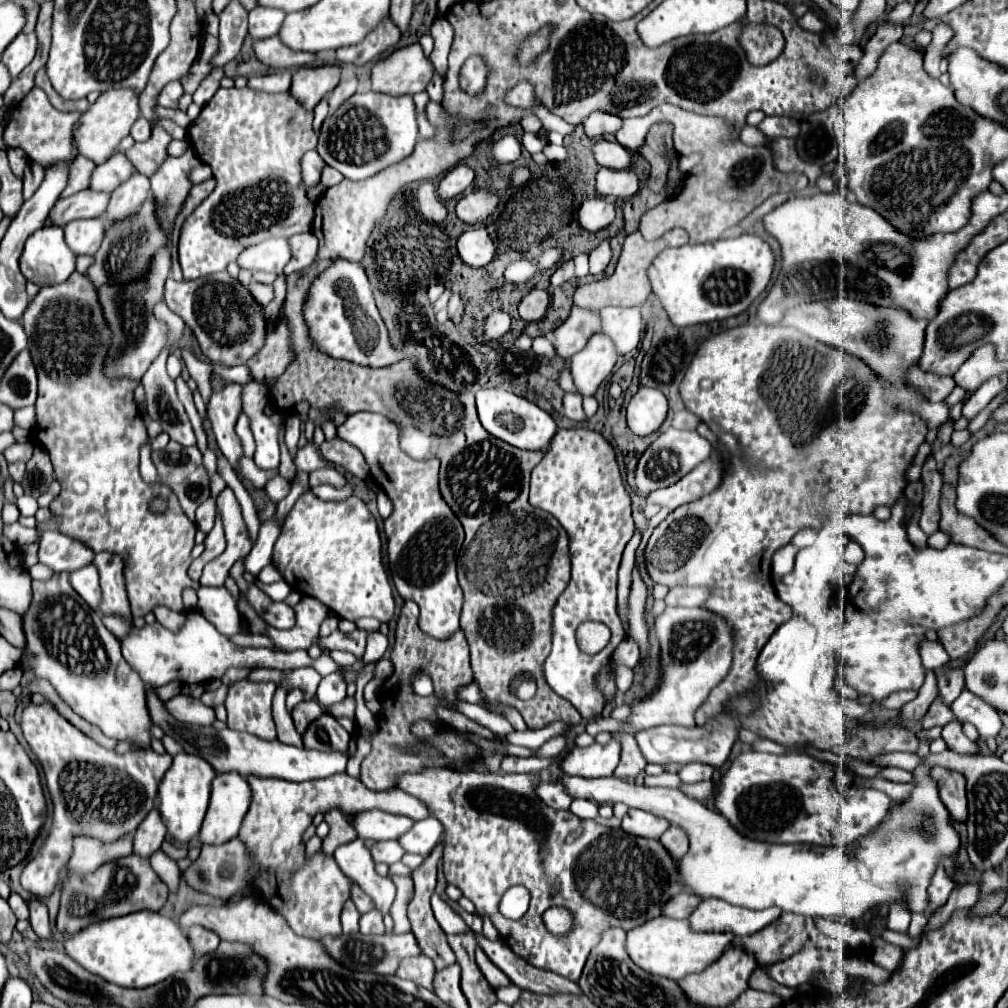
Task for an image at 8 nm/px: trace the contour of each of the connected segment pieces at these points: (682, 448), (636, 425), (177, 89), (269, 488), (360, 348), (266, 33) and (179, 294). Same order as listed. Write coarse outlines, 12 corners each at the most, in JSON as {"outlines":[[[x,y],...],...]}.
{"outlines":[[[666,429],[636,465],[636,489],[668,487],[710,457],[696,431]],[[640,387],[628,403],[632,433],[654,433],[666,419],[660,389]],[[172,81],[162,89],[158,105],[178,109],[184,95],[182,83]],[[272,475],[264,489],[274,503],[288,495],[290,483]],[[334,261],[304,317],[334,359],[404,359],[388,337],[360,263]],[[272,7],[250,11],[252,39],[278,35],[286,13]],[[228,271],[166,279],[164,301],[222,365],[266,343],[266,313]]]}

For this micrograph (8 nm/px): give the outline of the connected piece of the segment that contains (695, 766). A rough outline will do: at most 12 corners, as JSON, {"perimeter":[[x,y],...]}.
{"perimeter":[[688,763],[678,771],[684,783],[708,781],[714,769],[704,763]]}

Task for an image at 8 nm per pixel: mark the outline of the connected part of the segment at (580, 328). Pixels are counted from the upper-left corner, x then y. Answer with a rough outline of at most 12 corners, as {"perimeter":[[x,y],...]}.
{"perimeter":[[574,307],[554,331],[556,353],[570,359],[594,333],[600,311]]}

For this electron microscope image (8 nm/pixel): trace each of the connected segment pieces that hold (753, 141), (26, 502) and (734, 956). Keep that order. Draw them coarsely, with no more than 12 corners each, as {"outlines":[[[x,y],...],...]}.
{"outlines":[[[744,125],[740,139],[746,145],[764,145],[768,139],[756,127]],[[30,495],[16,499],[20,515],[34,515],[38,511],[38,503]],[[732,945],[702,975],[680,979],[686,995],[724,1007],[748,989],[756,959]]]}

